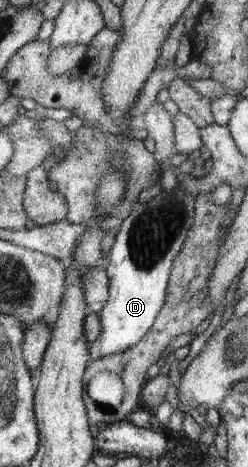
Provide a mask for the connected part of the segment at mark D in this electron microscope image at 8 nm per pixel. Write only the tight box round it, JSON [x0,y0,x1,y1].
[89,185,196,358]

